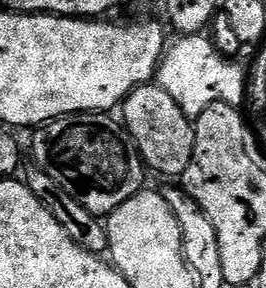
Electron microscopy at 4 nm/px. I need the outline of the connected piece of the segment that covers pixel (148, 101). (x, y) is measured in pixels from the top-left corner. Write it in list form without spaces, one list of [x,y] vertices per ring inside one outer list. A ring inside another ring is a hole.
[[[158,83],[139,85],[132,94],[122,102],[122,124],[132,136],[132,142],[136,150],[140,152],[140,158],[144,160],[145,166],[164,177],[183,178],[186,167],[192,158],[194,143],[196,142],[196,130],[193,122],[166,95],[166,91]]]

